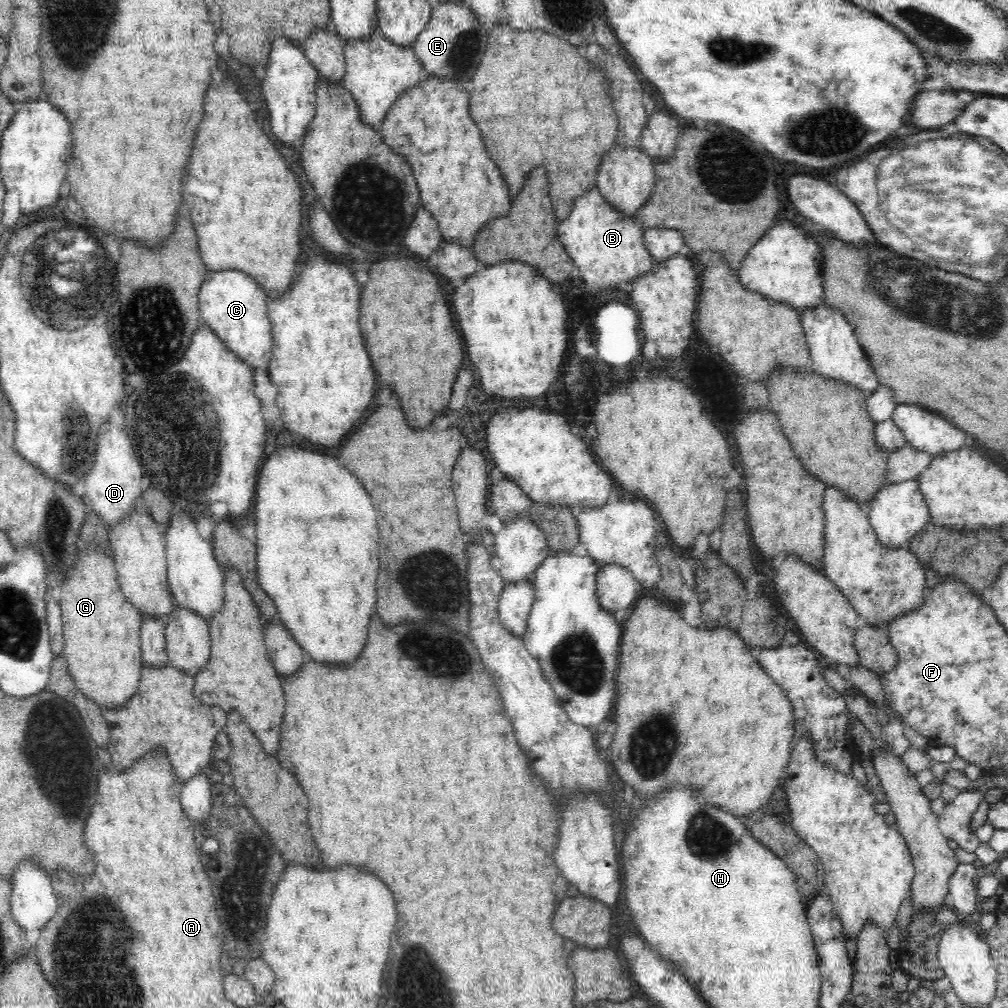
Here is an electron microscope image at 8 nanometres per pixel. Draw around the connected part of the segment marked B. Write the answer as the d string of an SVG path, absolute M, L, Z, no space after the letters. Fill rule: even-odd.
M598 186L592 187L574 202L568 216L557 224L560 246L578 268L579 278L588 294L599 298L616 292L629 292L636 278L652 270L654 263L642 241L642 223L624 217L608 201L604 201Z

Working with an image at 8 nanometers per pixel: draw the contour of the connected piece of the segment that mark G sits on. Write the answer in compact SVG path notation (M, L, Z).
M96 546L94 552L80 552L75 556L75 563L68 570L67 577L60 584L60 608L62 628L64 628L64 648L62 656L66 659L68 672L76 688L100 707L100 710L120 709L137 690L141 677L141 624L139 610L125 599L117 579L117 570L112 558Z

